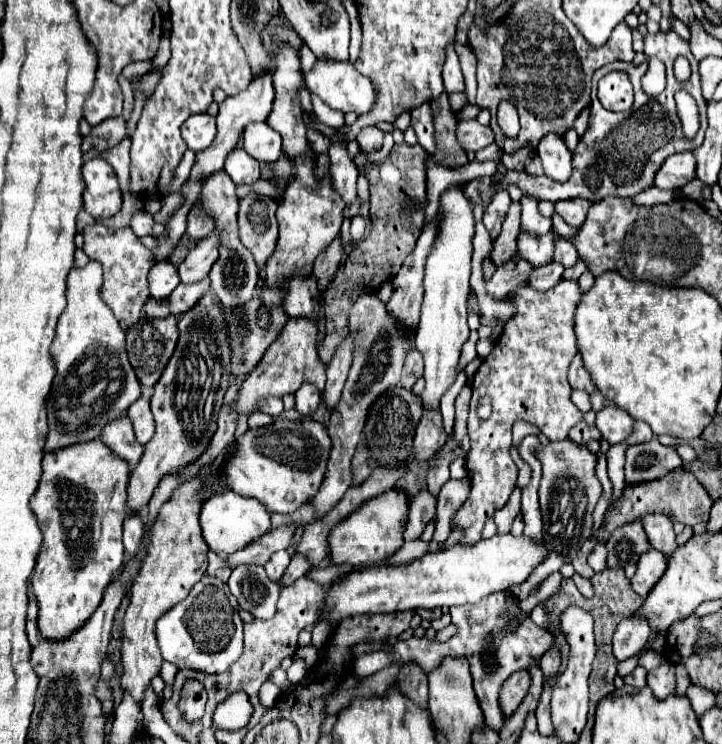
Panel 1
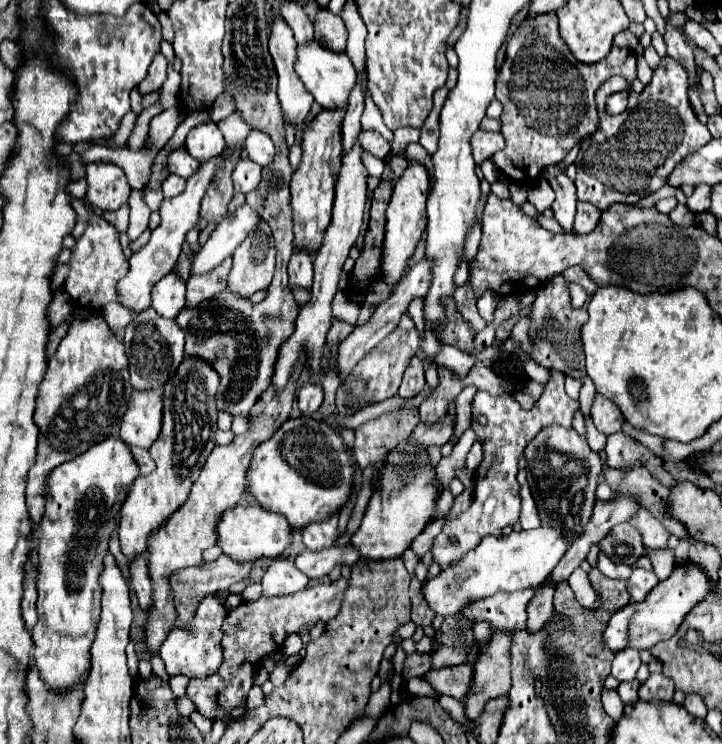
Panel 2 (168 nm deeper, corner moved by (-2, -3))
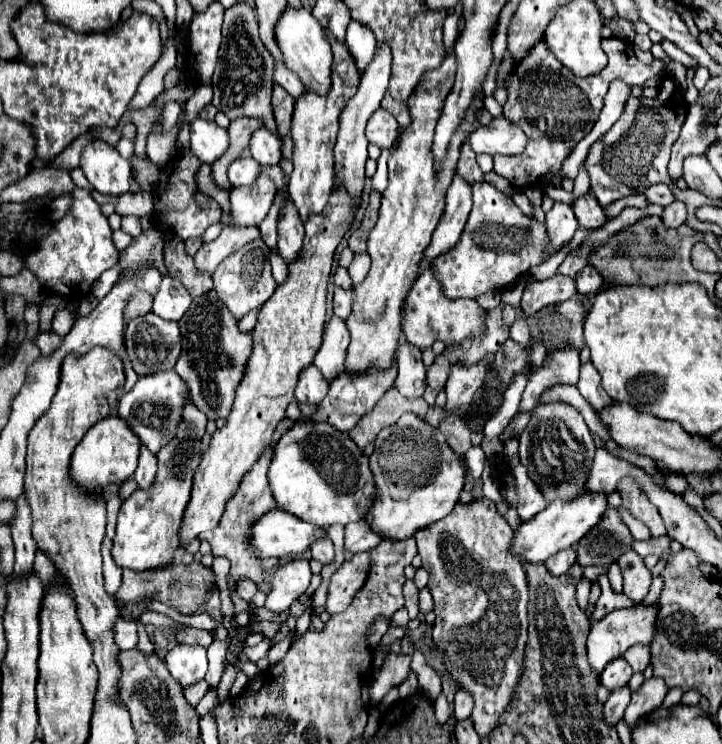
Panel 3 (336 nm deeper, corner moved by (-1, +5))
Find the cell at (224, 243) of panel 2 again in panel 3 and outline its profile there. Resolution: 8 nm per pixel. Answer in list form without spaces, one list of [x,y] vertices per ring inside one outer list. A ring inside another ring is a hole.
[[[259,172],[251,186],[239,186],[231,190],[233,226],[259,226],[267,216],[269,206],[277,194],[275,182]]]

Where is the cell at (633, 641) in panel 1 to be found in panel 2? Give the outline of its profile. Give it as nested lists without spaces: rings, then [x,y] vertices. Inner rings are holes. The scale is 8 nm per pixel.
[[[636,648],[620,650],[614,656],[614,662],[612,662],[612,676],[618,678],[620,682],[634,680],[636,678],[636,670],[640,668],[640,664],[642,664],[640,650],[636,650]]]

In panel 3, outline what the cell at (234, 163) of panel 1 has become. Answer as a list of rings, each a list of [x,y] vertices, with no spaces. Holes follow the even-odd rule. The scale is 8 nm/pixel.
[[[249,156],[249,158],[237,158],[231,166],[229,166],[229,182],[233,186],[245,186],[245,184],[253,184],[253,180],[257,178],[259,172],[259,164]]]

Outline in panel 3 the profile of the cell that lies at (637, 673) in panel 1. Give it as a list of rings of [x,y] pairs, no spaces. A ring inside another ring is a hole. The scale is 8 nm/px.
[[[627,686],[619,688],[617,692],[613,692],[609,696],[609,700],[603,706],[603,718],[605,718],[607,724],[615,726],[621,720],[623,712],[625,712],[625,704],[629,704],[629,696],[631,696],[631,692],[629,692]]]

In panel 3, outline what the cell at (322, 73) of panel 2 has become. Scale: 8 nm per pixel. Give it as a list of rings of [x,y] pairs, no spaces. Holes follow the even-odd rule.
[[[287,4],[281,18],[275,24],[275,42],[283,54],[283,62],[289,70],[293,70],[307,88],[313,88],[317,94],[327,94],[331,88],[331,46],[325,38],[325,30],[317,20],[313,20],[311,12],[305,8],[295,8]]]

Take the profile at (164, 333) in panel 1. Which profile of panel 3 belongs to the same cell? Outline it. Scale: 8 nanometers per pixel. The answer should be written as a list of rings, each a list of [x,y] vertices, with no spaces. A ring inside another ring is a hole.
[[[153,312],[149,316],[141,316],[137,320],[131,320],[125,332],[125,350],[131,360],[133,370],[139,376],[147,376],[151,372],[161,372],[161,370],[171,370],[179,358],[181,352],[181,334],[179,334],[179,324],[173,324],[169,320],[161,320]]]

